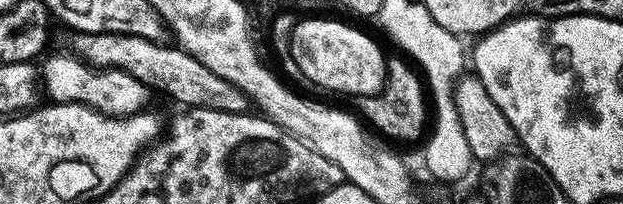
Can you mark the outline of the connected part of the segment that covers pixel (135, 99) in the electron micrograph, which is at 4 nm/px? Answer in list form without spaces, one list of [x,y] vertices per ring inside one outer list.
[[[56,54],[46,62],[42,68],[42,78],[46,92],[53,97],[53,101],[60,104],[79,104],[97,110],[99,114],[106,114],[109,118],[131,117],[141,113],[153,97],[151,87],[148,87],[136,77],[125,74],[124,71],[114,69],[99,69],[89,65],[79,57],[67,58],[64,54]]]

